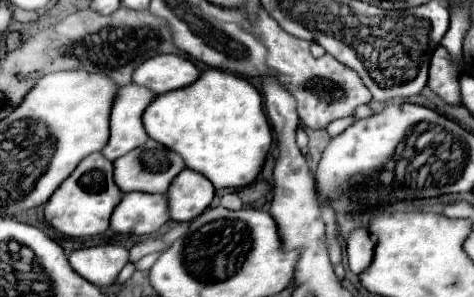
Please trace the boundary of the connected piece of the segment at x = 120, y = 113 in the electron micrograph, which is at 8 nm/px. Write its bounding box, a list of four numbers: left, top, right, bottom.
[103,84,155,162]

